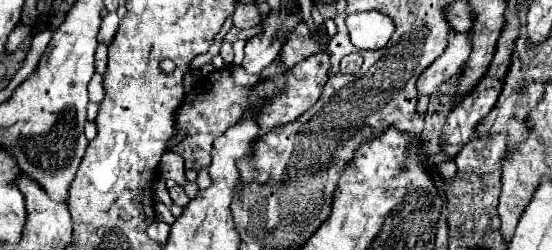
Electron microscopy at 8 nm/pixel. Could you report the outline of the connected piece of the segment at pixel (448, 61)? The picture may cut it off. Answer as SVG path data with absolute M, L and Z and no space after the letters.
M461 33L455 35L455 39L449 43L445 53L423 71L423 75L417 81L419 95L431 95L441 83L449 81L453 75L459 73L459 69L465 65L467 57L471 53L471 35Z

